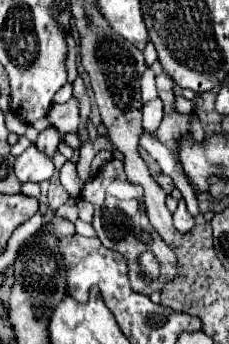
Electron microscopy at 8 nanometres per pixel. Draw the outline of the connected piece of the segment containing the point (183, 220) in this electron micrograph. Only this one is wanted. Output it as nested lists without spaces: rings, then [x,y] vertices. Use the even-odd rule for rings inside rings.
[[[184,199],[178,201],[178,209],[174,211],[174,227],[176,227],[180,233],[188,233],[188,231],[194,227],[194,217],[188,213]]]

